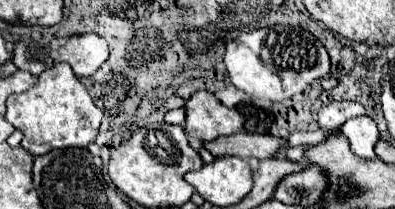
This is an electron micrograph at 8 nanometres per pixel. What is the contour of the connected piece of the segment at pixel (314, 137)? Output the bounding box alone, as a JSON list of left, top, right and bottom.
[288,130,324,146]

